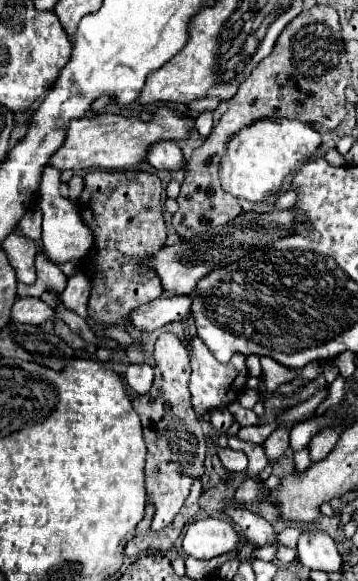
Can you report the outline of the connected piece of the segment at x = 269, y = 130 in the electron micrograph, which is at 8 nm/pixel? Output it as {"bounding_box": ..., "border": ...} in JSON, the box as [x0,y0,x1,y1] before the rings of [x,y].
{"bounding_box":[219,120,321,202],"border":[[[259,120],[239,130],[227,144],[227,152],[219,166],[221,186],[237,200],[263,202],[267,196],[279,192],[283,180],[293,172],[293,168],[301,168],[301,164],[311,160],[319,146],[321,134],[303,122]]]}

